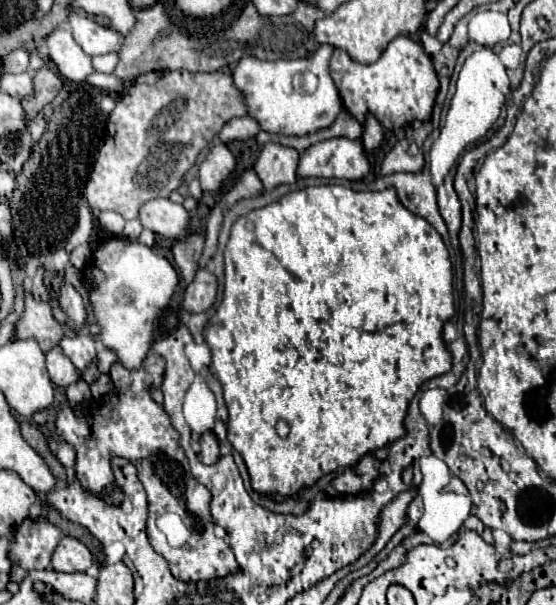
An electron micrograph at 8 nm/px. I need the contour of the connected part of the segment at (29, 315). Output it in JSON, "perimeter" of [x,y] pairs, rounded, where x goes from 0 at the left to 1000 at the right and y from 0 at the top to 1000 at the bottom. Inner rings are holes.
{"perimeter":[[[43,483],[43,516],[29,536],[29,559],[58,559],[79,582],[101,572],[115,555],[115,542],[97,526],[94,502],[65,496],[54,483]]]}

